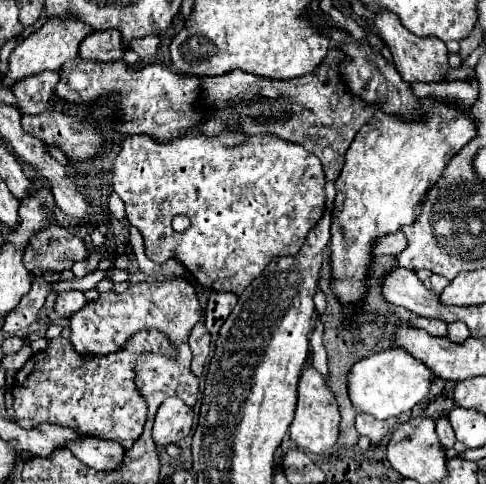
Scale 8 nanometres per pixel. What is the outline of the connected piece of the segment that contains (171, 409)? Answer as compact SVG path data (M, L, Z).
M167 398L157 414L153 424L153 440L157 446L181 442L193 426L193 410L181 398Z

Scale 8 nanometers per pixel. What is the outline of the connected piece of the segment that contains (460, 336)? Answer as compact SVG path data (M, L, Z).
M451 322L449 326L447 326L447 330L449 330L449 340L451 342L465 342L467 338L469 338L469 328L463 324L463 322Z

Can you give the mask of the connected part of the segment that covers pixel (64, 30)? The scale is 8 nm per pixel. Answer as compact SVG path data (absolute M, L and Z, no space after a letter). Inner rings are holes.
M73 16L49 18L37 32L33 32L29 38L25 38L21 44L15 46L15 50L9 58L9 72L7 72L5 80L1 82L1 86L11 88L13 82L17 82L19 78L27 78L27 76L39 74L43 70L59 72L63 62L77 58L77 48L81 44L81 40L87 38L89 34L93 34L93 30L87 28L79 18L73 18Z

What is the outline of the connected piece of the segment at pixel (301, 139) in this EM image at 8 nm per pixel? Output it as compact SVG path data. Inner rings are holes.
M329 48L315 72L307 74L307 84L303 84L303 76L299 80L267 80L243 70L233 70L215 78L201 78L201 106L205 108L207 116L203 132L217 136L217 132L221 132L225 126L231 126L241 128L251 136L273 134L281 140L301 144L307 148L307 152L321 158L327 180L335 180L341 174L341 162L355 134L375 114L373 108L367 108L367 104L361 104L359 98L345 90L343 78L339 76L341 62L343 52L339 48Z

